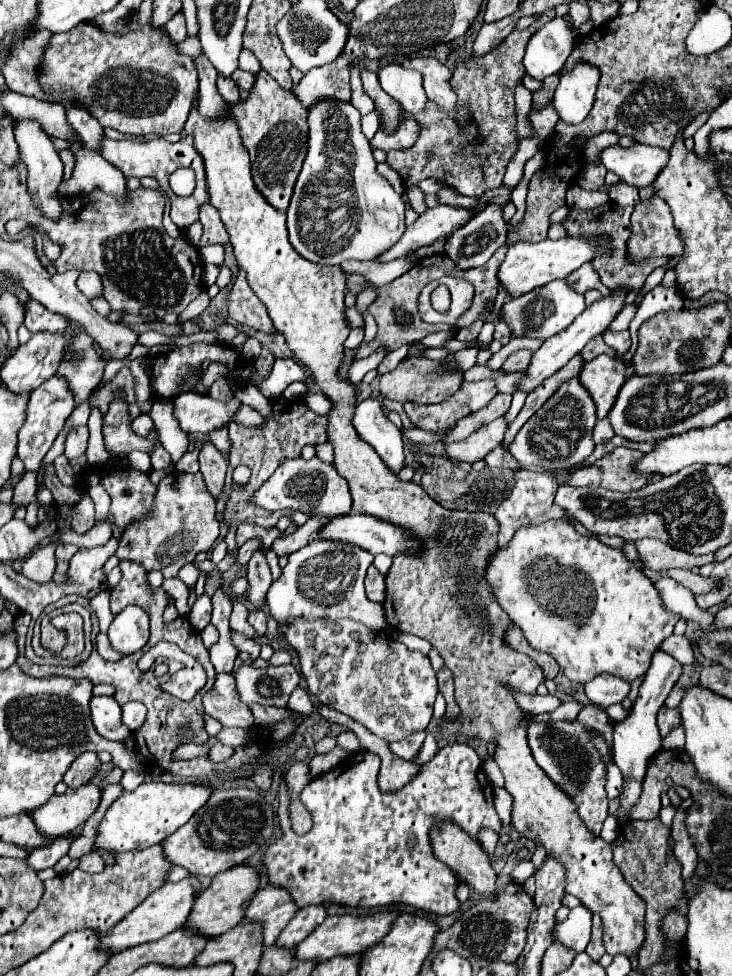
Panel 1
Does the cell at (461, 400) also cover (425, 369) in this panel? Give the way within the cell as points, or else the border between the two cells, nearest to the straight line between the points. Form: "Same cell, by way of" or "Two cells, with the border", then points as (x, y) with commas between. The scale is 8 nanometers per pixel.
Two cells, with the border (403, 403), (414, 402), (429, 405), (444, 402), (461, 388), (461, 384), (464, 381)

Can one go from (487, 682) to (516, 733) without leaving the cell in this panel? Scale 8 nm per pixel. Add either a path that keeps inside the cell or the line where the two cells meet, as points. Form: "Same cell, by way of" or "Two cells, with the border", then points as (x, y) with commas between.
Same cell, by way of (492, 688), (485, 710)

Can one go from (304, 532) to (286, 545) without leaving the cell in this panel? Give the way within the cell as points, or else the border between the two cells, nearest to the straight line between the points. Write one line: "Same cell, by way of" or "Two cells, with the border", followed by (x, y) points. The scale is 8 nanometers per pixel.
Same cell, by way of (299, 540)

